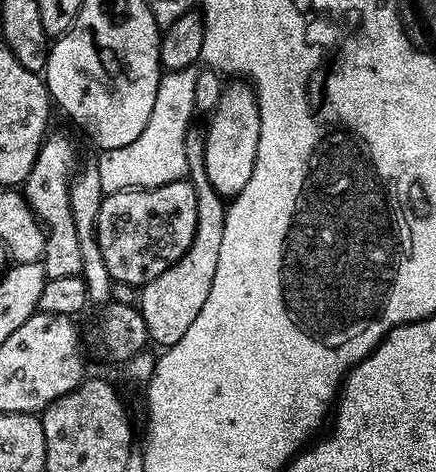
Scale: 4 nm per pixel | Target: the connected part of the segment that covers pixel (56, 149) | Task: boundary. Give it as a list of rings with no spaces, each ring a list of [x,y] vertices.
[[[51,132],[44,138],[41,152],[37,152],[33,170],[29,172],[27,181],[21,187],[27,205],[37,215],[45,231],[41,261],[48,278],[80,276],[83,272],[81,244],[77,240],[77,228],[73,224],[73,212],[69,204],[72,175],[76,170],[74,144],[65,135]]]

